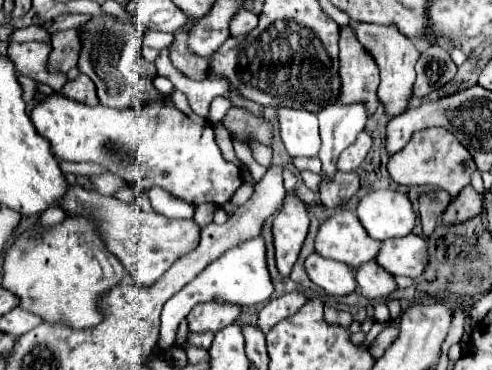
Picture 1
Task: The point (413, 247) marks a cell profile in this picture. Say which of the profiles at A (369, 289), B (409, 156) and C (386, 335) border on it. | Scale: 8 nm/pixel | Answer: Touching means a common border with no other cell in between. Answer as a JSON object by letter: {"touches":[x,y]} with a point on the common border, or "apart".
{"A":{"touches":[385,269]},"B":"apart","C":"apart"}

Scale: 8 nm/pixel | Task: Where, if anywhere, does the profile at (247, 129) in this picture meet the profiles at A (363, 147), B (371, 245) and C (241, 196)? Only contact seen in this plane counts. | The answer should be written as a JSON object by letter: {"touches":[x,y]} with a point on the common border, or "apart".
{"A":"apart","B":"apart","C":"apart"}

